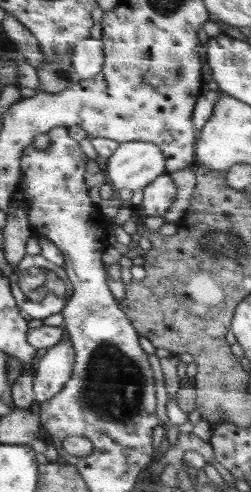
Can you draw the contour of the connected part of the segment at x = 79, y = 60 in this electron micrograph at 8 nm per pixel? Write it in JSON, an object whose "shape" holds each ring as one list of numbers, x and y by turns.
{"shape":[[92,37,87,40,80,40,69,60,81,80,94,78,102,70,105,60,101,40]]}

